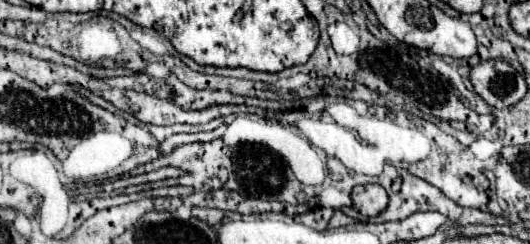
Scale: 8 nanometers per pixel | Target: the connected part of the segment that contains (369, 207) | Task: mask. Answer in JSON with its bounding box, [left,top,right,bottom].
[352,185,388,217]

